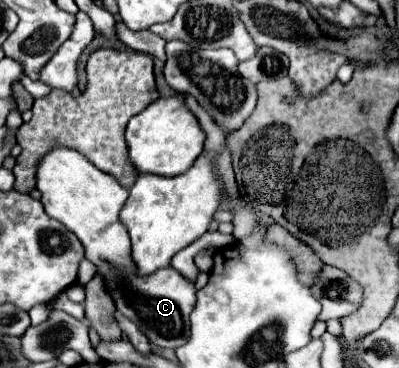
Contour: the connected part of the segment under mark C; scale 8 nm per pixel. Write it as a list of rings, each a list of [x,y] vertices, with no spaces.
[[[52,147],[36,165],[36,189],[42,193],[44,211],[66,225],[84,245],[86,259],[92,261],[106,279],[116,309],[132,319],[140,331],[158,347],[176,349],[190,337],[190,311],[196,305],[194,283],[184,279],[176,269],[158,269],[148,277],[134,275],[130,257],[130,237],[118,221],[118,213],[128,199],[124,189],[112,175],[96,169],[82,153],[68,147]]]

